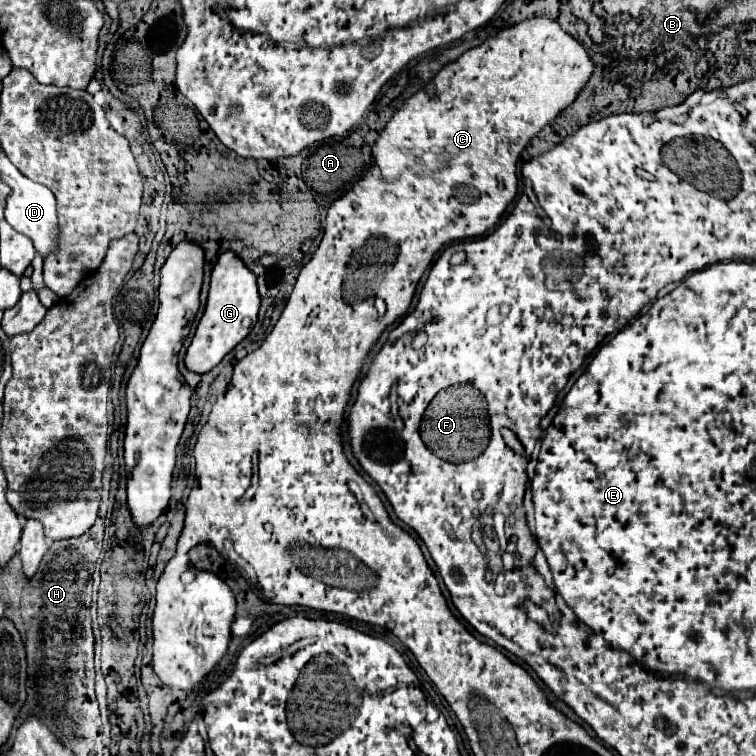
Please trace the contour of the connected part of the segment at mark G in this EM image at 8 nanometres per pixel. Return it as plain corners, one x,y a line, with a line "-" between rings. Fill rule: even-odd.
225,251
217,259
211,273
207,307
185,355
187,369
193,373
211,371
239,341
243,341
249,335
251,327
257,321
259,303
261,303
261,297
257,291
255,275
247,269
247,265
233,251

